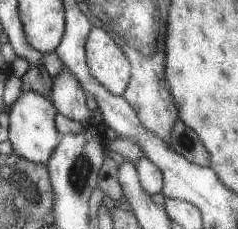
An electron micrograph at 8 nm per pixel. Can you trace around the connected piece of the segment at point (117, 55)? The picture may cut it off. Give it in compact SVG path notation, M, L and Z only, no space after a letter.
M94 24L87 41L87 60L93 76L114 95L123 96L130 83L130 59L104 27Z

